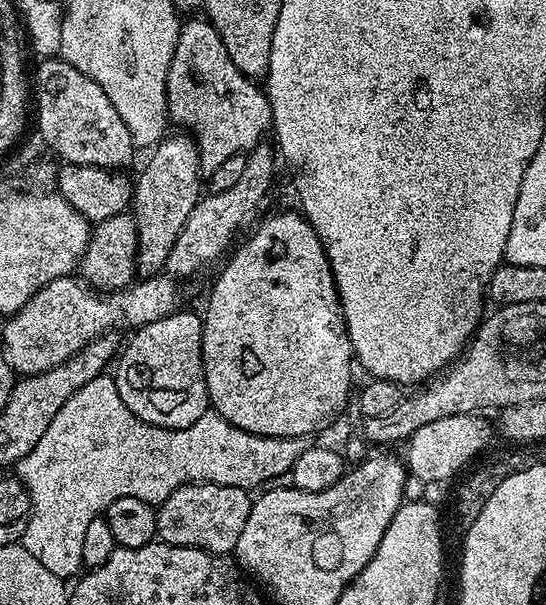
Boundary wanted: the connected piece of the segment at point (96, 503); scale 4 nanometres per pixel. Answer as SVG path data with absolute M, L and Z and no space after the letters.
M113 375L97 376L88 386L80 386L80 390L60 406L40 442L16 465L16 475L30 495L30 521L22 535L21 546L51 574L56 574L56 578L69 581L69 576L77 577L84 568L84 530L88 530L88 522L99 519L116 498L140 498L157 506L180 486L199 482L250 490L266 480L287 475L299 451L300 444L295 437L254 435L232 426L213 410L207 410L187 428L158 428L136 418L136 414L124 406Z

